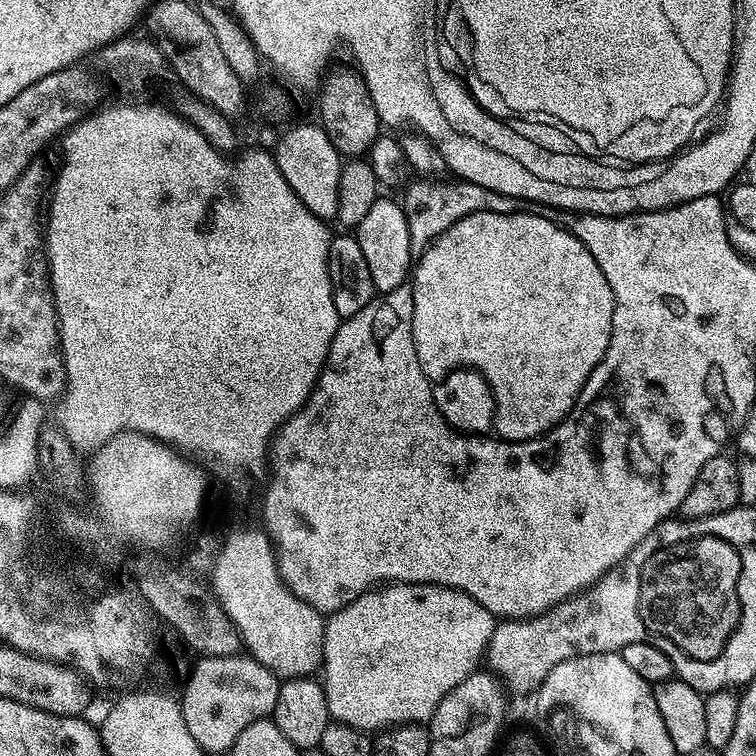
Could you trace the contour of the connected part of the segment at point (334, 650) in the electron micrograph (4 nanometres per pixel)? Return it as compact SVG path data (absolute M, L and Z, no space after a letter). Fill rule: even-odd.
M399 582L389 583L387 586L376 586L367 592L363 592L357 600L350 602L342 610L331 613L327 617L324 626L324 663L322 665L322 683L328 714L333 721L360 728L363 732L372 734L377 730L386 730L398 724L411 722L427 722L432 719L434 710L438 710L438 702L458 686L472 672L481 667L485 657L487 645L492 637L497 617L493 616L486 606L482 606L470 594L459 592L456 588L444 588L441 584L402 584Z

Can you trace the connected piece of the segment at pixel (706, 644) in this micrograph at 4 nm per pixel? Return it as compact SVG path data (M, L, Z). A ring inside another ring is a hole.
M699 536L693 540L665 545L646 560L639 578L639 616L649 633L670 638L688 657L713 661L722 652L740 620L737 594L741 574L741 556L736 548L717 536Z

